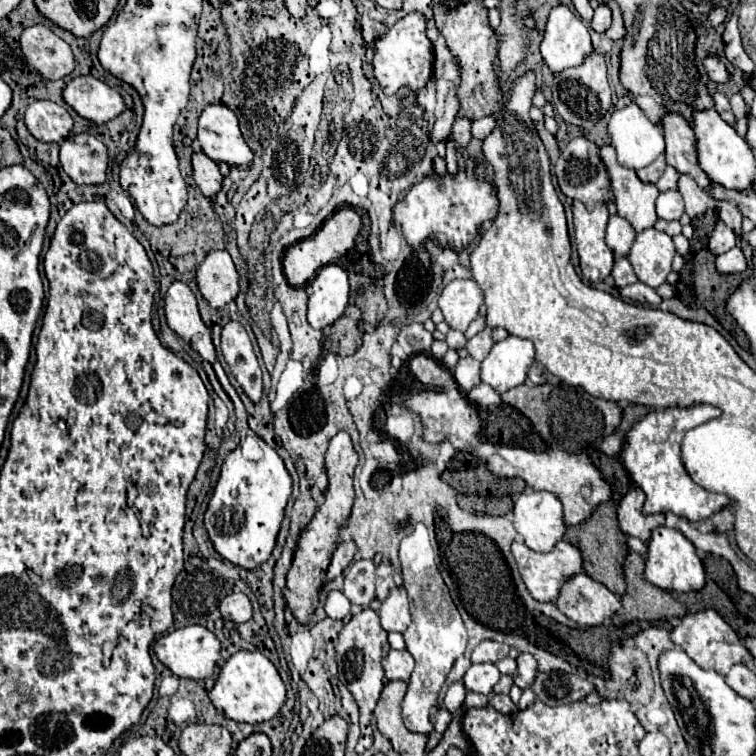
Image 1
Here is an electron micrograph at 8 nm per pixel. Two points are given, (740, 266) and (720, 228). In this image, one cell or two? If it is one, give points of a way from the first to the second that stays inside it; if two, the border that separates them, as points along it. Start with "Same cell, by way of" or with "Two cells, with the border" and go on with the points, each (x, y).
Two cells, with the border (716, 257), (719, 257), (721, 254), (728, 252), (729, 250), (731, 250), (731, 248), (734, 248), (736, 245), (740, 244)

